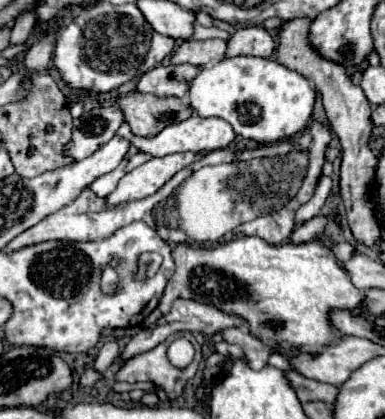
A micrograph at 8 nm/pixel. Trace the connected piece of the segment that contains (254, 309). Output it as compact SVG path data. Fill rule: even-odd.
M236 237L232 241L220 243L218 247L198 247L190 243L178 243L172 255L176 261L176 271L164 289L166 295L162 295L158 303L160 313L168 313L172 301L178 297L194 299L244 319L250 335L266 343L296 345L296 347L306 347L308 351L320 351L324 349L324 345L334 345L344 335L332 329L328 313L332 313L332 309L356 309L356 305L364 305L366 297L364 291L352 285L352 279L348 277L348 273L344 273L344 267L336 259L334 251L320 237L300 245L294 245L290 241L280 245L270 245L260 237Z

